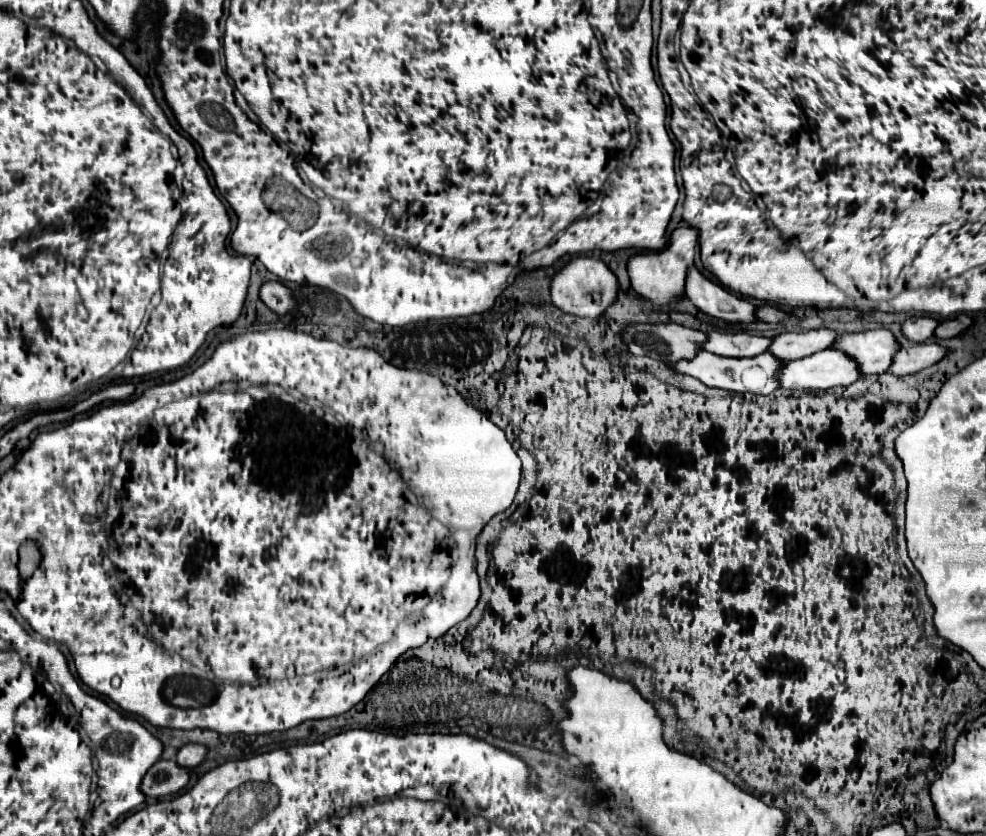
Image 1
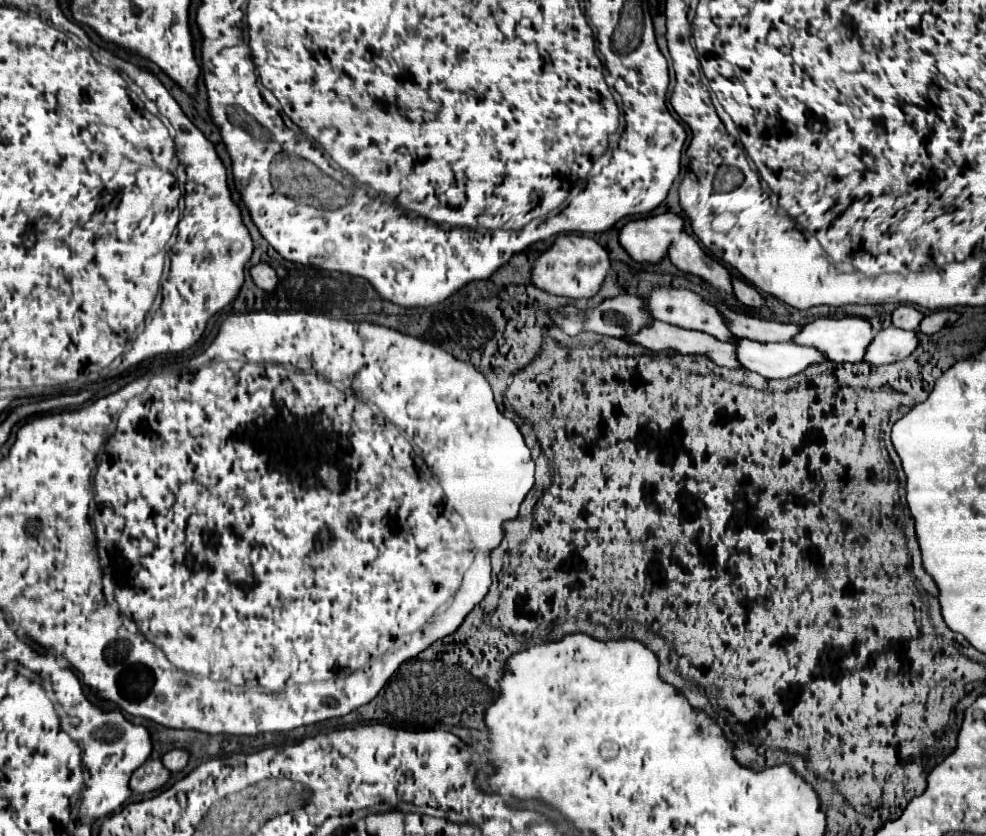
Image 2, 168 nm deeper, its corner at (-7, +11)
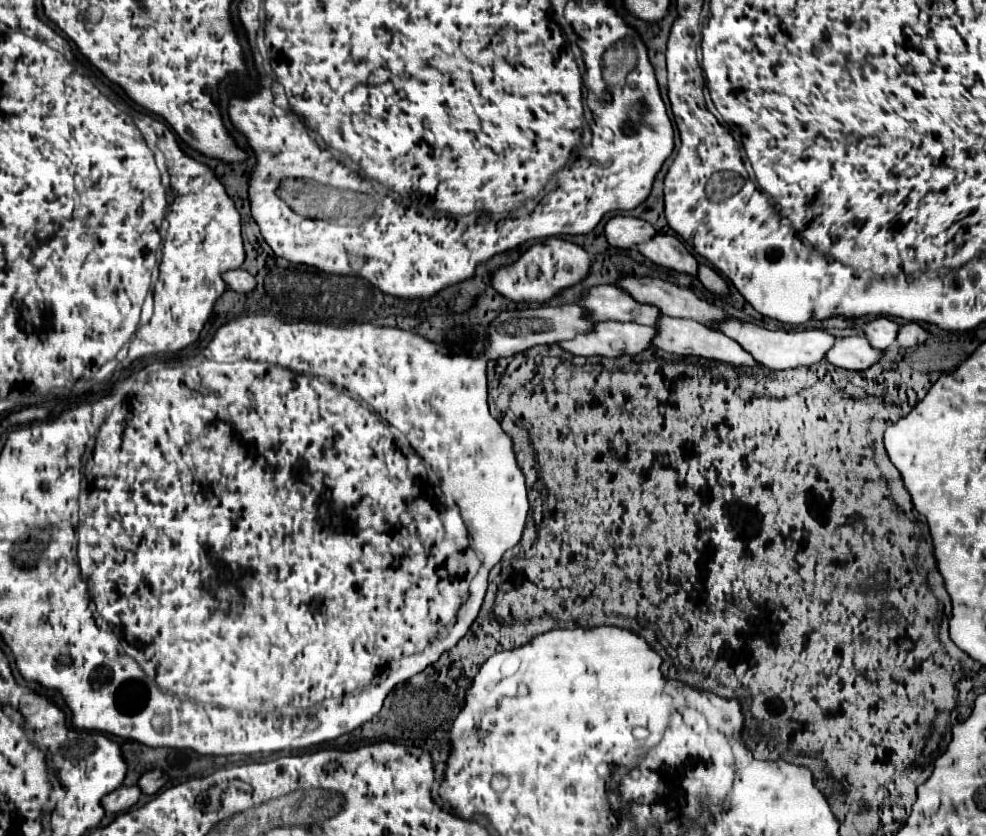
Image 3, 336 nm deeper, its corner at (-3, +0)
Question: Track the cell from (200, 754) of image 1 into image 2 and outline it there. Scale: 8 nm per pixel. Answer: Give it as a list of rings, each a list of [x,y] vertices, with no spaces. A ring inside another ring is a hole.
[[[176,748],[176,750],[170,750],[168,754],[164,754],[164,766],[168,766],[168,770],[172,772],[180,772],[188,760],[190,760],[190,752],[184,750],[184,748]]]

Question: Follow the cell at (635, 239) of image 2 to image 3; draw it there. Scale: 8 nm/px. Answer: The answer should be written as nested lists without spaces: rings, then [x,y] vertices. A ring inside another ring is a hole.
[[[616,215],[606,221],[604,233],[608,243],[614,247],[634,247],[636,241],[646,241],[648,237],[652,237],[654,227],[636,217]]]

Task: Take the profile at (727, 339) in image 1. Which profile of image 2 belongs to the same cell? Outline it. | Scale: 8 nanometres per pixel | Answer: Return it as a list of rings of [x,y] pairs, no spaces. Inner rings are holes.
[[[656,286],[644,302],[650,306],[650,310],[652,310],[652,314],[654,314],[656,320],[668,322],[672,326],[688,328],[688,330],[706,332],[706,334],[710,334],[710,336],[714,336],[714,338],[718,338],[722,342],[732,342],[732,344],[736,342],[736,336],[730,332],[728,320],[724,318],[724,314],[716,306],[712,306],[710,302],[706,302],[700,294],[696,294],[692,290],[676,290],[676,288],[668,290],[668,288]]]

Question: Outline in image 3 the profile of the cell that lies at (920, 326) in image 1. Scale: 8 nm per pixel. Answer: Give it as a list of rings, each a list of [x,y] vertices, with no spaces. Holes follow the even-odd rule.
[[[878,317],[866,323],[864,329],[864,337],[868,339],[868,343],[874,349],[886,349],[896,341],[896,333],[898,333],[898,325],[892,319],[886,317]]]

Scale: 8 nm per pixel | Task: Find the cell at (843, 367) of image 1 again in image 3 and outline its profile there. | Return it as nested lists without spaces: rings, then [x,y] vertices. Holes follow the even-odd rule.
[[[660,315],[658,323],[654,325],[654,329],[656,329],[656,337],[652,339],[652,345],[656,349],[666,351],[666,353],[698,355],[698,357],[706,357],[706,359],[724,361],[724,363],[730,363],[730,365],[748,365],[748,367],[756,367],[758,365],[756,361],[752,361],[752,357],[748,357],[748,353],[744,353],[744,349],[740,349],[740,345],[736,345],[736,341],[724,337],[722,333],[712,333],[712,329],[704,327],[698,321]]]

